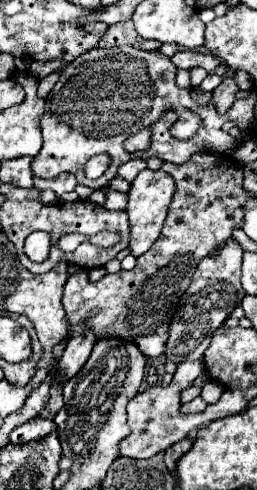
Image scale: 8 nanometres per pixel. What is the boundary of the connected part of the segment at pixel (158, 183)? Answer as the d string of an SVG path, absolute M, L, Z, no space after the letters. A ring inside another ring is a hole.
M142 170L128 192L128 216L130 216L130 250L134 256L142 256L144 252L150 250L150 246L156 242L156 238L160 236L162 224L166 220L172 196L176 192L176 184L174 178L170 174L166 174L164 170Z

